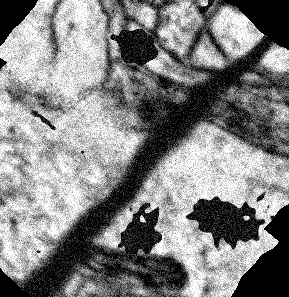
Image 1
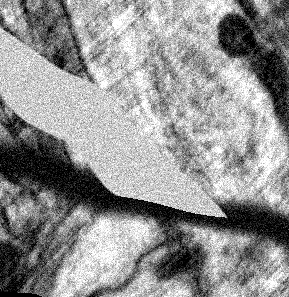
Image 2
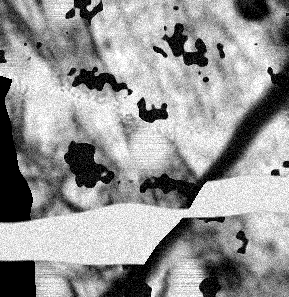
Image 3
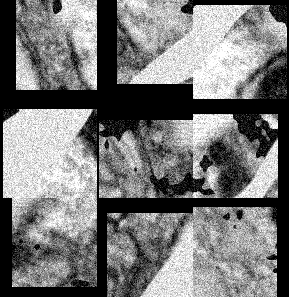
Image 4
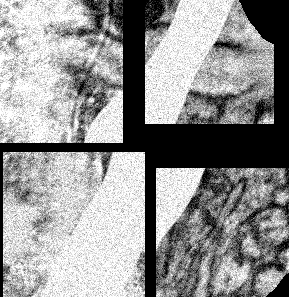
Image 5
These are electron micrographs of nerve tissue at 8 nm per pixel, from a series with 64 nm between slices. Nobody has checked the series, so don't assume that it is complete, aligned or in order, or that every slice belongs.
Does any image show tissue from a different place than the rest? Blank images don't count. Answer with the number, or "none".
none

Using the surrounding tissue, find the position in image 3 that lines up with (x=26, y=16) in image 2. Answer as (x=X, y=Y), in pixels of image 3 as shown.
(x=38, y=5)

